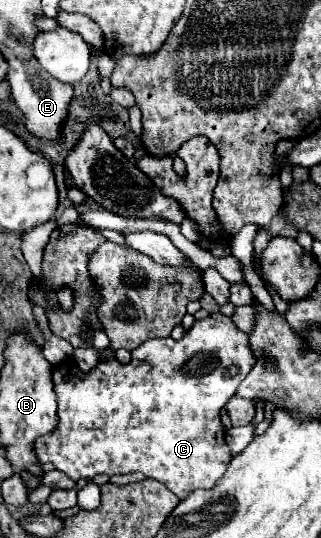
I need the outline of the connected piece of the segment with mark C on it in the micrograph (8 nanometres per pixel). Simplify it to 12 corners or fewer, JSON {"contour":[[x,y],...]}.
{"contour":[[214,312],[132,362],[54,370],[40,462],[142,472],[184,500],[232,456],[252,370]]}

